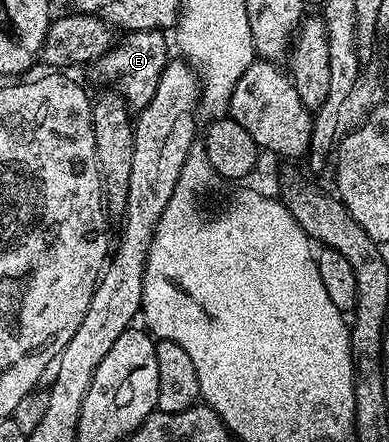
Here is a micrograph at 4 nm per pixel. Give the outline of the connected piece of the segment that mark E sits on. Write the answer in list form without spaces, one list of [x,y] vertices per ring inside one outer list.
[[[132,30],[124,33],[123,38],[114,43],[97,61],[90,63],[91,78],[100,82],[100,87],[116,90],[127,101],[132,111],[138,112],[149,104],[153,92],[157,90],[157,80],[161,80],[161,72],[166,68],[168,35],[162,30]]]

